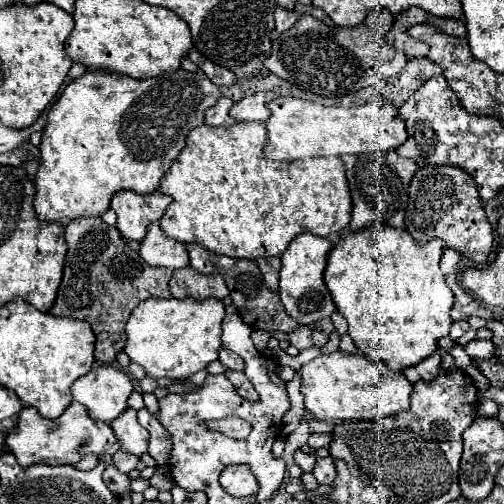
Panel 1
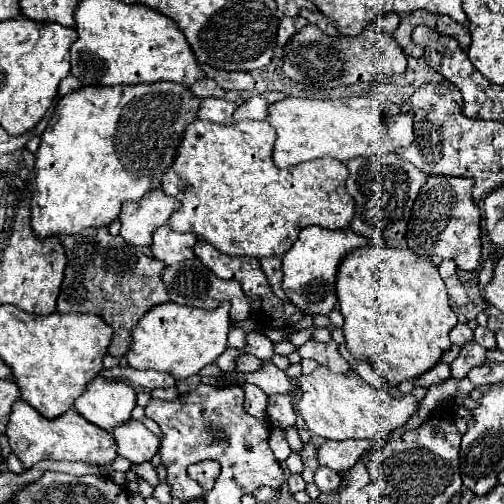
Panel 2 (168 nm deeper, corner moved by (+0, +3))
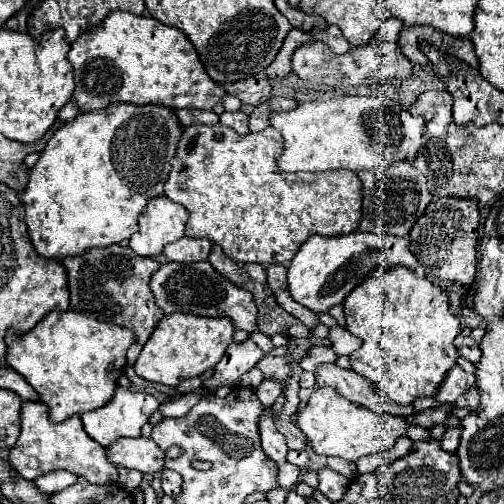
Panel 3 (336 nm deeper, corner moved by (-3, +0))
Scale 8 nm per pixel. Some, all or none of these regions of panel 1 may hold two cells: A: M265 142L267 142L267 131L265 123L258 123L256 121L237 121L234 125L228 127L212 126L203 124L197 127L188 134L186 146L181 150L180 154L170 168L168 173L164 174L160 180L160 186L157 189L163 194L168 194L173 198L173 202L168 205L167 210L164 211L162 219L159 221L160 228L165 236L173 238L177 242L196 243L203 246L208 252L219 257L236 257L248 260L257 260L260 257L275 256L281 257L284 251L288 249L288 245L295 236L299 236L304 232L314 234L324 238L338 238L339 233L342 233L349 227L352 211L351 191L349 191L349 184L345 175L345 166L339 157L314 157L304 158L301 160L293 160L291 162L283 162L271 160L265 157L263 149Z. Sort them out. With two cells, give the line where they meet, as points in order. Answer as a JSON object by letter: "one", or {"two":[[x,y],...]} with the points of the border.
{"A":"one"}

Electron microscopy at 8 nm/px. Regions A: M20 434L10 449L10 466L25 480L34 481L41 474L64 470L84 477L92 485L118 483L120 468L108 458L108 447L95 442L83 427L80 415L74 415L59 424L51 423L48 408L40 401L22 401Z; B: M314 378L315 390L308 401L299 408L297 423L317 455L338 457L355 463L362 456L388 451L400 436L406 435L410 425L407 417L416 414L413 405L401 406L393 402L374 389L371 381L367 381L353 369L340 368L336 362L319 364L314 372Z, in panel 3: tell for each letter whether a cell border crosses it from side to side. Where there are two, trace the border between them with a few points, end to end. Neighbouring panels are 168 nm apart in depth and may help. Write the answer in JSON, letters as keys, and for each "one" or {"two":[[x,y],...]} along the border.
{"A":"one","B":{"two":[[316,387],[329,386],[350,401],[379,414],[392,413],[406,417]]}}

